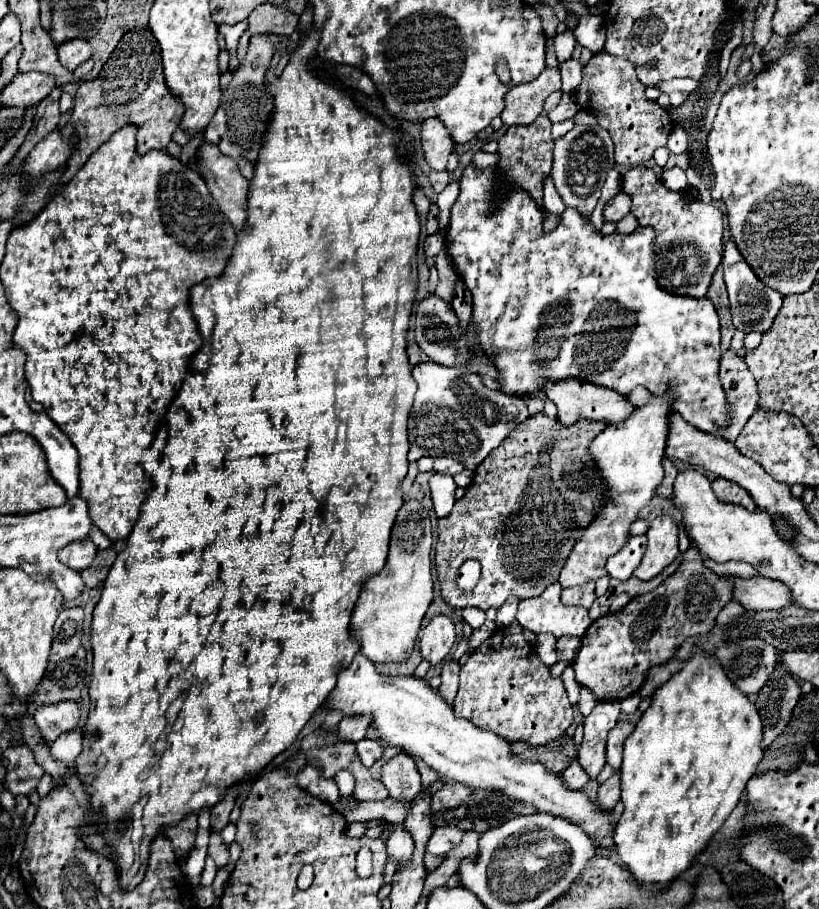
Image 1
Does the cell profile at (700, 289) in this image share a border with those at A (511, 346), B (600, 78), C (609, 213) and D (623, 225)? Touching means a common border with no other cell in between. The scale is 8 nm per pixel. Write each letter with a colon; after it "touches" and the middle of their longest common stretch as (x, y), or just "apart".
A: touches (654, 269)
B: touches (635, 165)
C: touches (628, 197)
D: touches (635, 217)

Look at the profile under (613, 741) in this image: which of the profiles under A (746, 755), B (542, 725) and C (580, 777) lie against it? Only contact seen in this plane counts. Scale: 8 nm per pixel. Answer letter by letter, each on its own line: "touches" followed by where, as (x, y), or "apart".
A: touches (623, 747)
B: apart
C: apart

